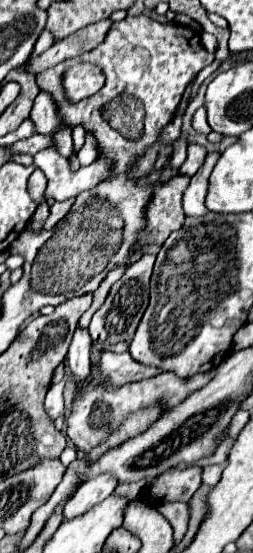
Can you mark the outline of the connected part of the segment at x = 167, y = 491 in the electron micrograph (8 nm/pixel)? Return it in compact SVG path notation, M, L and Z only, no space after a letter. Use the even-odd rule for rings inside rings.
M202 468L168 470L150 488L142 492L142 498L150 498L154 502L160 500L188 502L192 494L200 488L200 484L202 484Z

